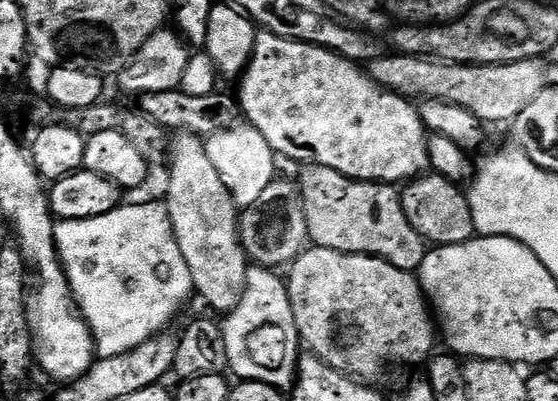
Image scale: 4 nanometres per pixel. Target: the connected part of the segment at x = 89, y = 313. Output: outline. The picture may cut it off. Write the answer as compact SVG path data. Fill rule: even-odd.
M163 202L121 205L110 213L89 219L61 219L56 223L56 252L68 274L76 305L92 330L95 350L101 356L126 353L144 340L159 335L169 326L180 302L194 291L190 269L182 257L182 249L178 249Z

